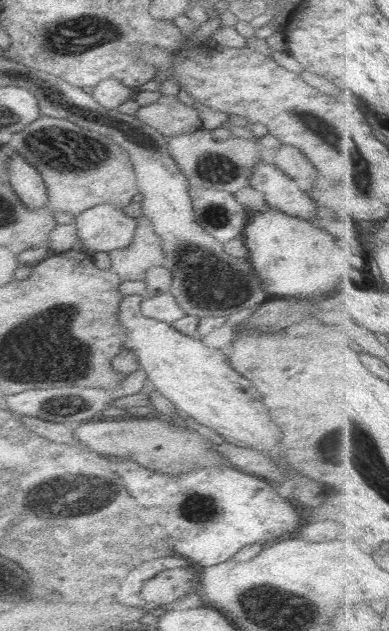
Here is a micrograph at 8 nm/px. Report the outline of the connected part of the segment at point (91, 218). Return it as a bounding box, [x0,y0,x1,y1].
[74,204,135,251]

